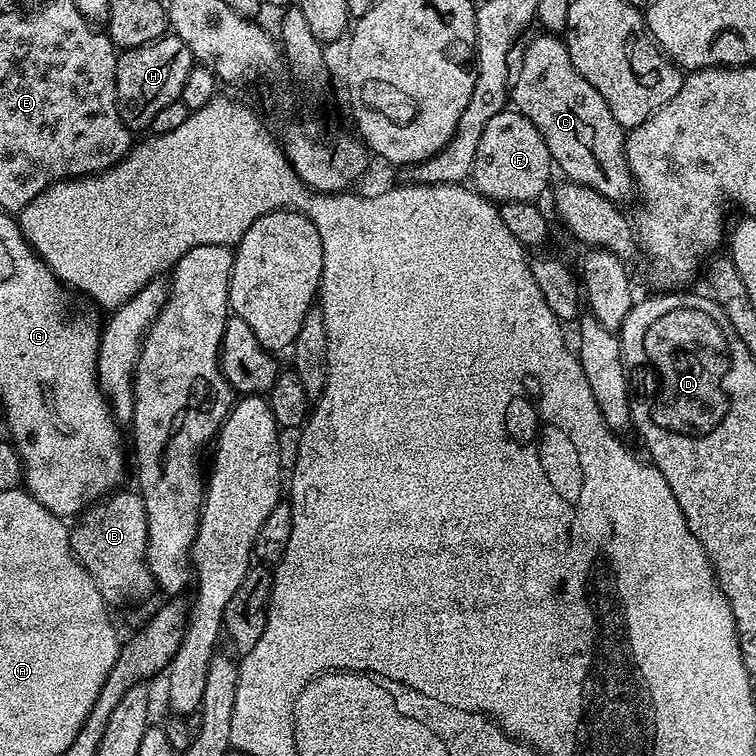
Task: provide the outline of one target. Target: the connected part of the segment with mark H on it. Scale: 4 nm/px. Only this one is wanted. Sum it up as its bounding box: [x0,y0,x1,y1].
[116,34,193,130]

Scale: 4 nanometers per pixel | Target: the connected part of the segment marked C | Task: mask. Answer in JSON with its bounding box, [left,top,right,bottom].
[510,34,634,202]

